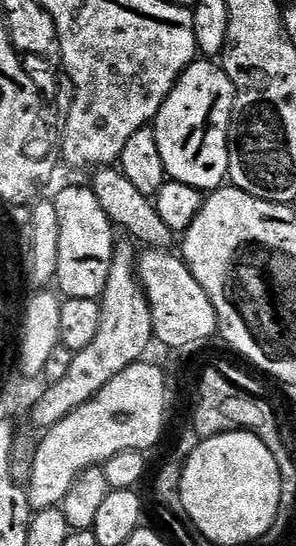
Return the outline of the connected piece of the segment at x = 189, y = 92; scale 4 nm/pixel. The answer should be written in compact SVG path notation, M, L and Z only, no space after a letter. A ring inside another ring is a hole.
M197 58L177 78L176 85L162 102L154 127L162 154L159 163L166 166L168 179L186 182L199 192L215 192L228 180L228 127L236 91L219 63Z

